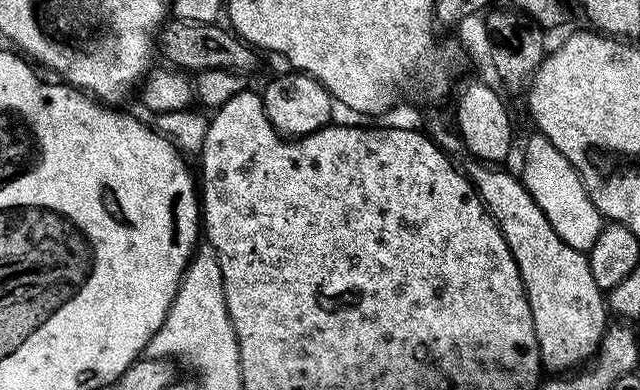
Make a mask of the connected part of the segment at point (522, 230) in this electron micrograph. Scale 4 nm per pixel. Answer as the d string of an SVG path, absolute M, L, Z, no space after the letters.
M469 162L466 174L473 187L480 192L484 208L492 214L498 229L506 237L506 245L510 245L510 253L520 270L522 285L526 289L526 297L530 301L530 313L534 313L534 333L538 337L540 362L543 370L548 373L571 373L583 368L588 360L595 355L604 336L604 328L610 322L610 312L605 292L600 290L598 281L594 281L594 273L590 273L587 254L562 241L558 233L554 233L554 225L546 221L546 213L538 209L538 201L530 197L524 188L523 178L511 175L500 165Z

